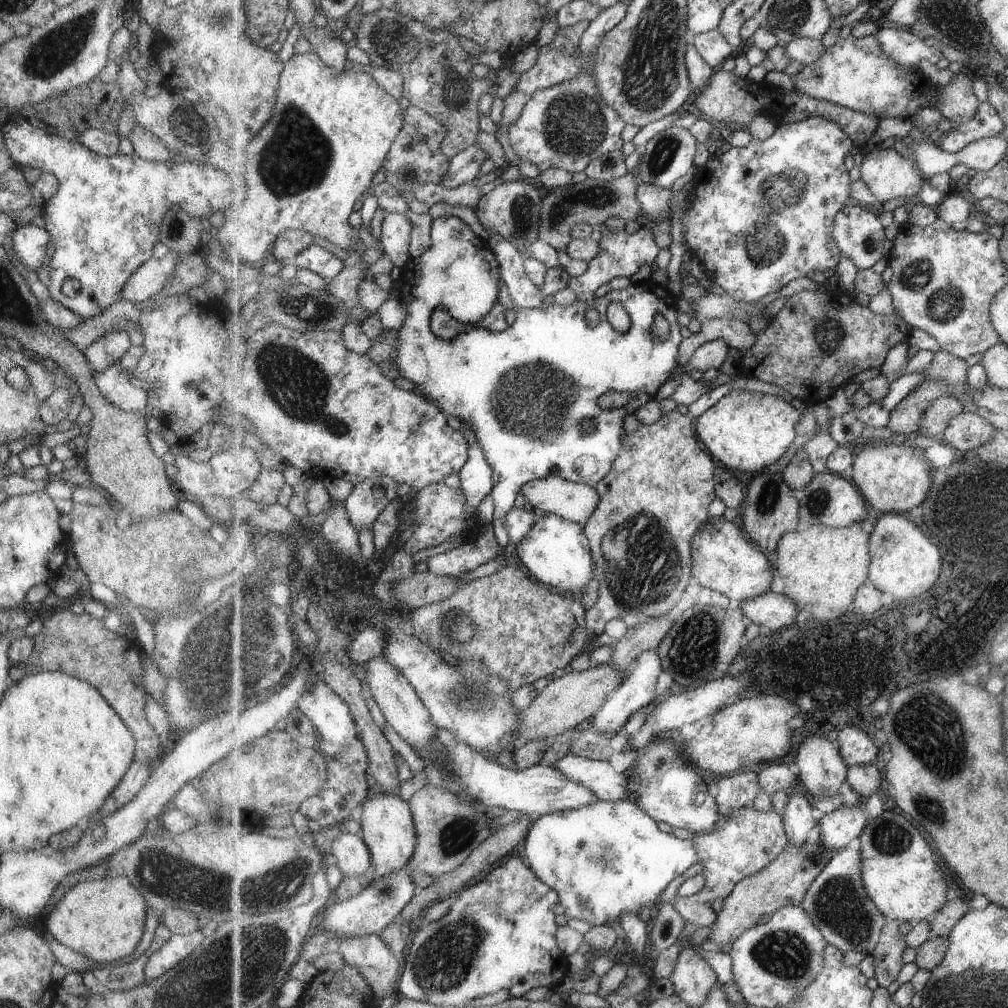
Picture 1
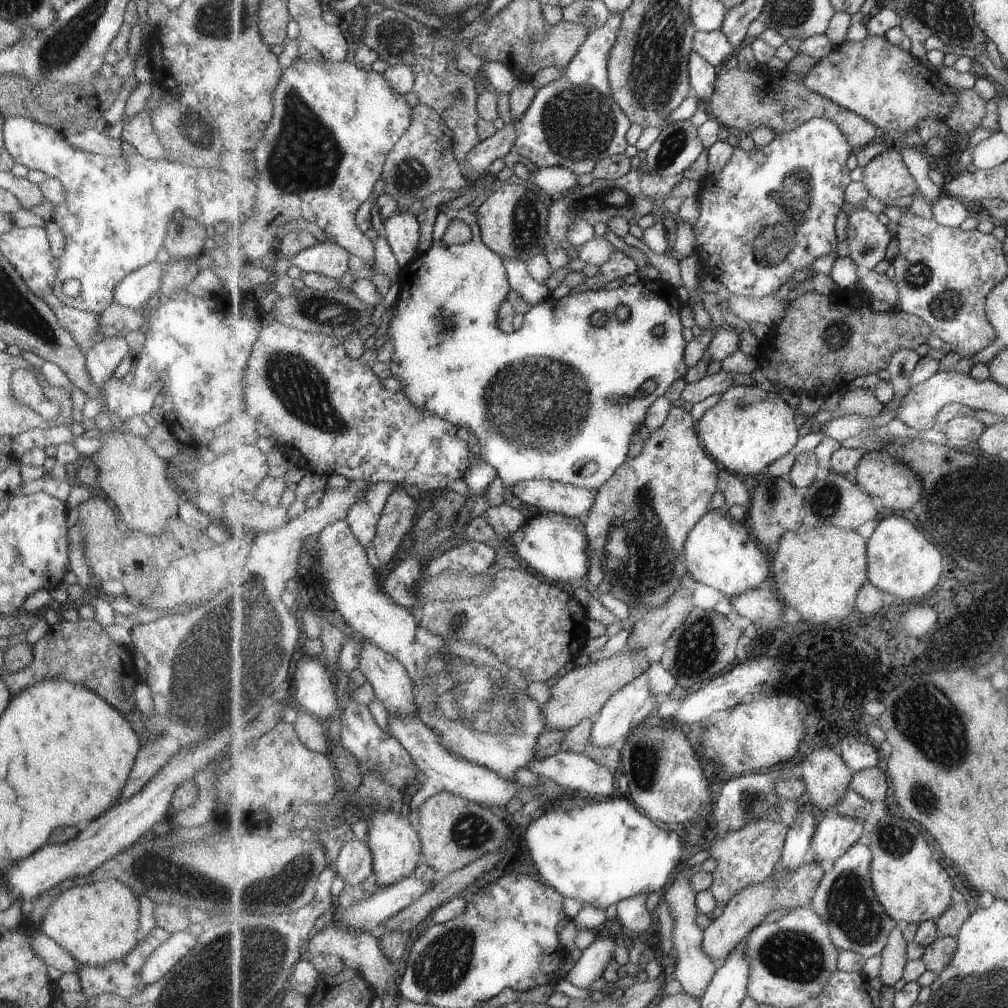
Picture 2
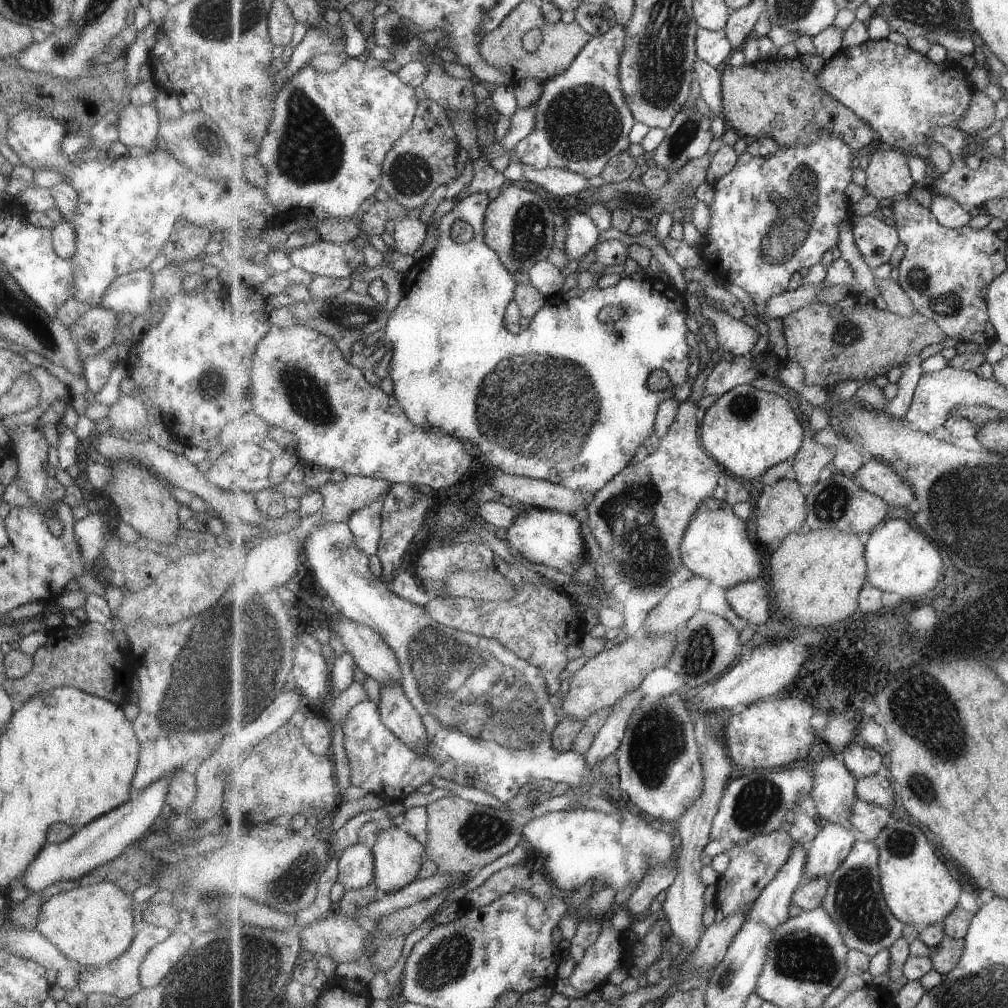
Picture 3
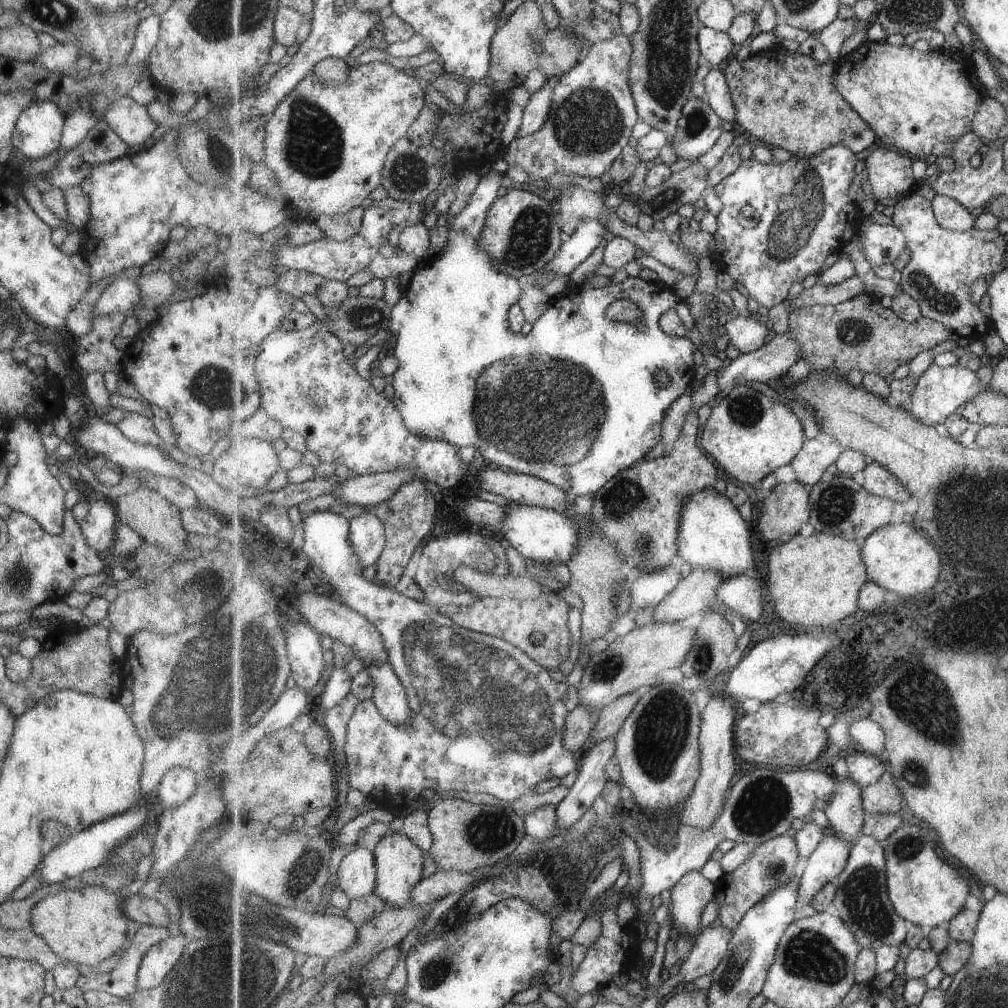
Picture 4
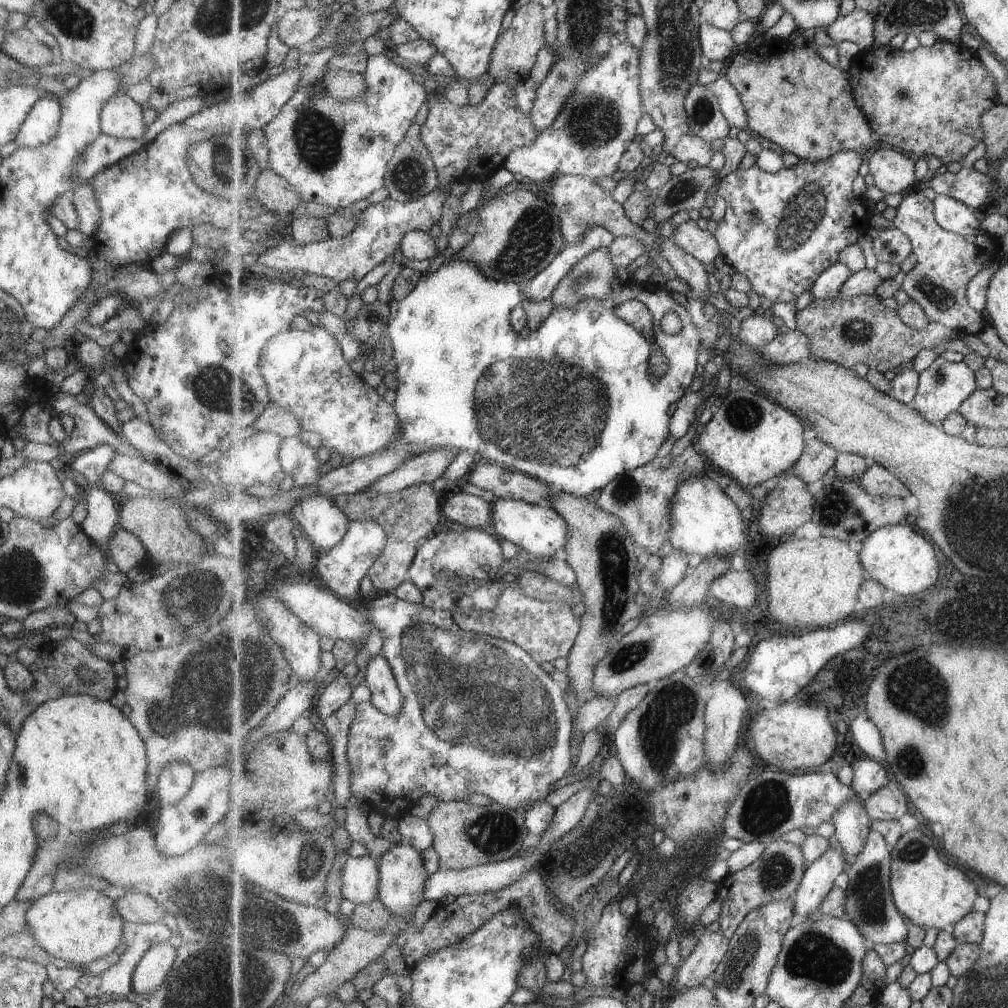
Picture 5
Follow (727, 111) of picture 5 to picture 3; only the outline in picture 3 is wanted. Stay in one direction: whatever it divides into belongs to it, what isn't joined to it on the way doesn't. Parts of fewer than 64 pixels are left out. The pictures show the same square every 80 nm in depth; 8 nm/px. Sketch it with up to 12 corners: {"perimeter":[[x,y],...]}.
{"perimeter":[[696,63],[699,95],[724,114],[722,69]]}

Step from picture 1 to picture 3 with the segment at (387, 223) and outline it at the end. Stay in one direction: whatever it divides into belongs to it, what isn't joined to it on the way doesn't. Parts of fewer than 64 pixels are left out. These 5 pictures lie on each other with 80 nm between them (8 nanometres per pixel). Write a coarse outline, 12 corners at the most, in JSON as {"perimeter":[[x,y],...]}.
{"perimeter":[[421,215],[395,221],[396,251],[412,255],[430,238]]}

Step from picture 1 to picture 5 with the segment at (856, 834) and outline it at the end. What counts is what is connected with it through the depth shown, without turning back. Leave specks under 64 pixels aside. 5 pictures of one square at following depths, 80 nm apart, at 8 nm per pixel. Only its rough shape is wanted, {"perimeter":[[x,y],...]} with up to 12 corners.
{"perimeter":[[828,848],[809,864],[793,898],[797,920],[820,910],[847,872]]}

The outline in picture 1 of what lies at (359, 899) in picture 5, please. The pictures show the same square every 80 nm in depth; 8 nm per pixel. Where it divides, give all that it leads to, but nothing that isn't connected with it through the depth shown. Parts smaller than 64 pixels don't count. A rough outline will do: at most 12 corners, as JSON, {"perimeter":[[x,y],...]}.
{"perimeter":[[341,833],[332,844],[333,862],[344,877],[373,866],[367,843]]}

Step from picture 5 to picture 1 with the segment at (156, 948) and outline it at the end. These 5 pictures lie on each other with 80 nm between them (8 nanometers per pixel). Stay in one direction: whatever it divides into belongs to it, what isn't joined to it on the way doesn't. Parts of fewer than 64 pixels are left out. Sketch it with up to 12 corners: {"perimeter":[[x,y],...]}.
{"perimeter":[[201,932],[171,935],[146,960],[143,978],[150,981],[181,962]]}

